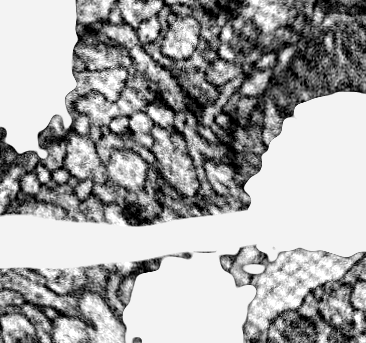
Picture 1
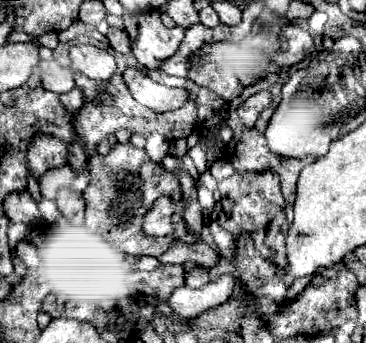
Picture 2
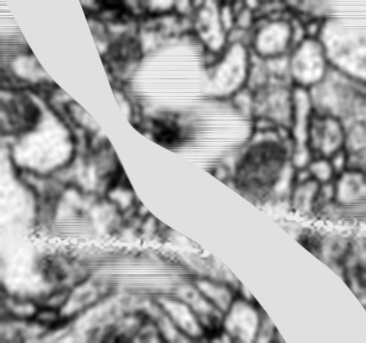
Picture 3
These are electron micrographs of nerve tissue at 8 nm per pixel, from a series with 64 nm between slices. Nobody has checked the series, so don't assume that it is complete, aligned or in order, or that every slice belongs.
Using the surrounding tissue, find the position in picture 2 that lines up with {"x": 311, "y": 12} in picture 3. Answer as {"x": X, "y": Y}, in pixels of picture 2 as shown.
{"x": 48, "y": 34}

